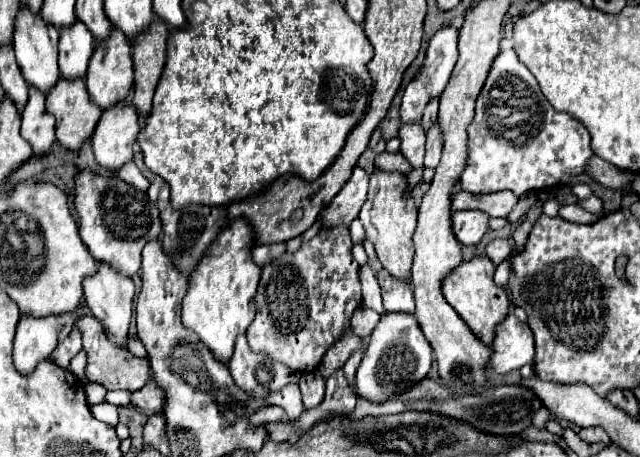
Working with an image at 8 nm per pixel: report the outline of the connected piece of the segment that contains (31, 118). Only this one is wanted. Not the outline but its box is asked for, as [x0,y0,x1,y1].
[21,92,55,158]

